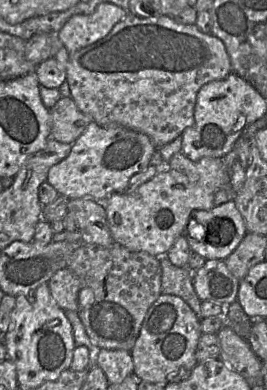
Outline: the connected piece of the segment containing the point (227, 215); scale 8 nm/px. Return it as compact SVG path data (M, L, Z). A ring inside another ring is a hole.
M229 200L210 210L195 210L191 213L185 228L185 236L192 251L206 260L225 260L248 233L245 221L234 200Z

